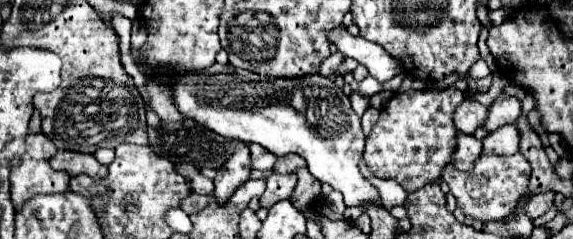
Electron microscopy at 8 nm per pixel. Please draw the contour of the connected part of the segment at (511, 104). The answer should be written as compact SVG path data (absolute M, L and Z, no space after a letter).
M503 94L499 100L495 98L493 104L487 110L489 110L489 116L487 116L483 128L493 132L499 126L513 124L517 120L517 116L521 114L521 102L515 96L505 96Z

